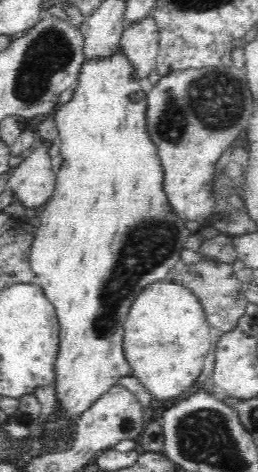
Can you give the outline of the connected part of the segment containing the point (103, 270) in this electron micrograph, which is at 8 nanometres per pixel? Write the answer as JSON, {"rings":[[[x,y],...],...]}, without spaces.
{"rings":[[[122,47],[114,49],[109,56],[85,56],[80,62],[70,101],[64,105],[58,105],[58,109],[54,109],[51,113],[58,132],[58,143],[60,143],[58,145],[60,172],[55,174],[55,188],[52,195],[43,203],[38,225],[33,231],[34,239],[29,245],[29,264],[34,272],[36,283],[42,288],[44,295],[50,299],[50,303],[56,307],[60,331],[59,353],[55,366],[57,383],[54,387],[61,405],[59,416],[74,418],[74,421],[80,412],[88,409],[98,397],[102,397],[122,377],[130,376],[131,368],[123,353],[123,327],[129,307],[136,294],[140,293],[145,285],[165,279],[170,269],[180,260],[180,252],[184,249],[184,242],[189,235],[186,221],[178,216],[166,195],[162,163],[147,129],[147,96],[139,85],[140,80],[134,76],[134,66]]]}

